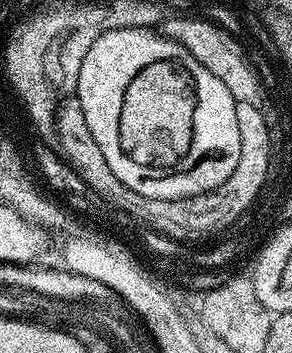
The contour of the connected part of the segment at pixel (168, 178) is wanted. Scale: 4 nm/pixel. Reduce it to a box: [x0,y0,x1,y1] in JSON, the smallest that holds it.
[76,27,241,201]

